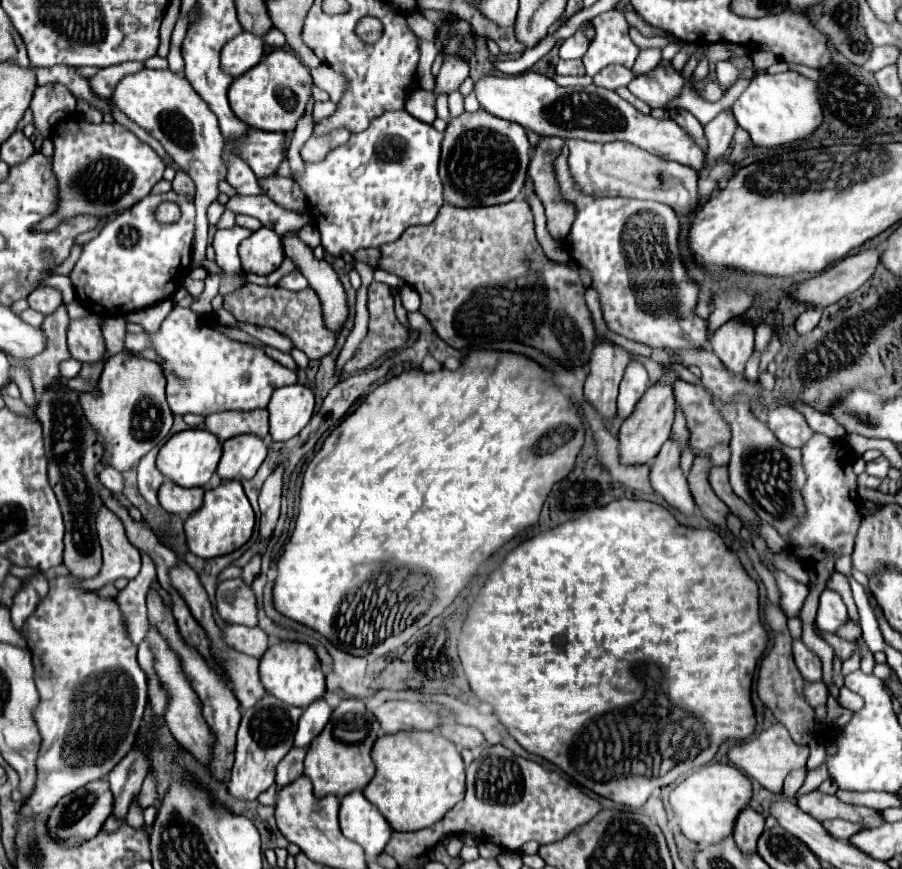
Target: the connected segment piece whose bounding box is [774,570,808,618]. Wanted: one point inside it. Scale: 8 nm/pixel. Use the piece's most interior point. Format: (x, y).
(793, 593)

